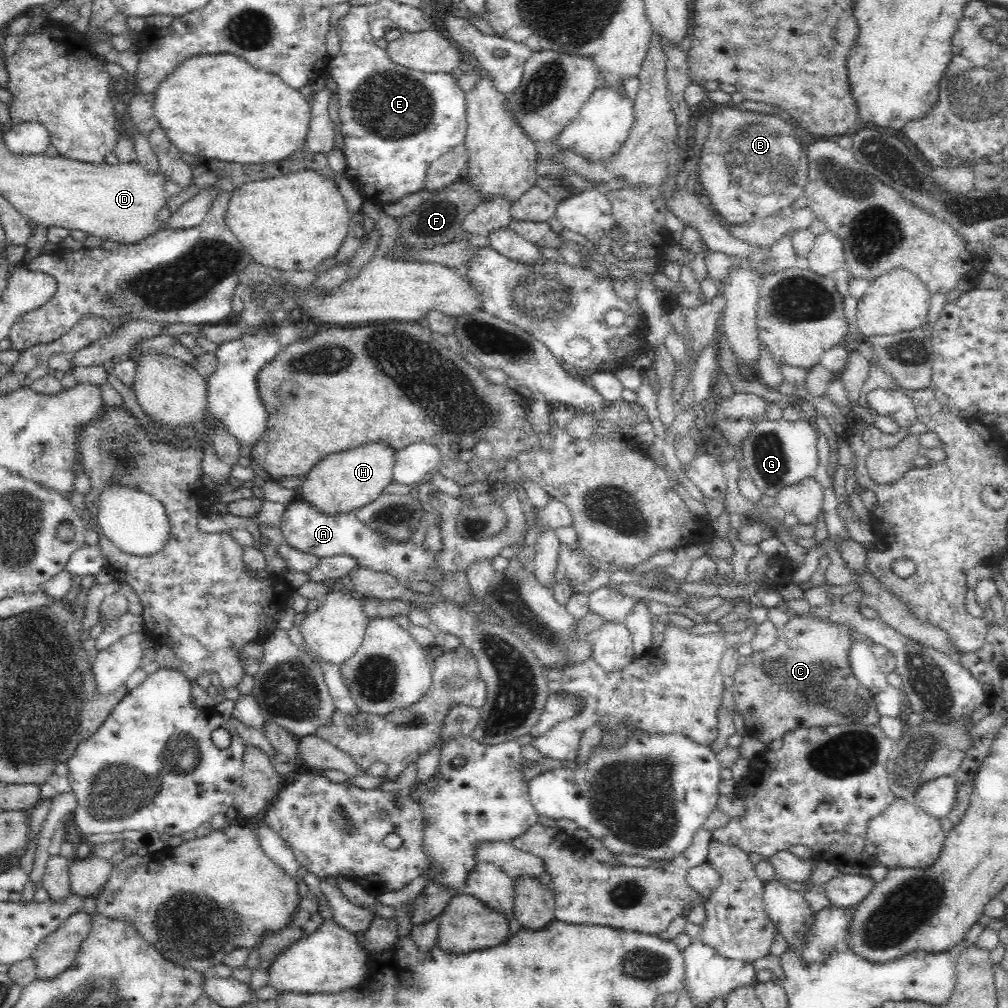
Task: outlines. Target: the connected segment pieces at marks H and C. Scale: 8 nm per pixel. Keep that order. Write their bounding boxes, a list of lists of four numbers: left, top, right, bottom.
[[296,440,396,514],[732,616,879,744]]

